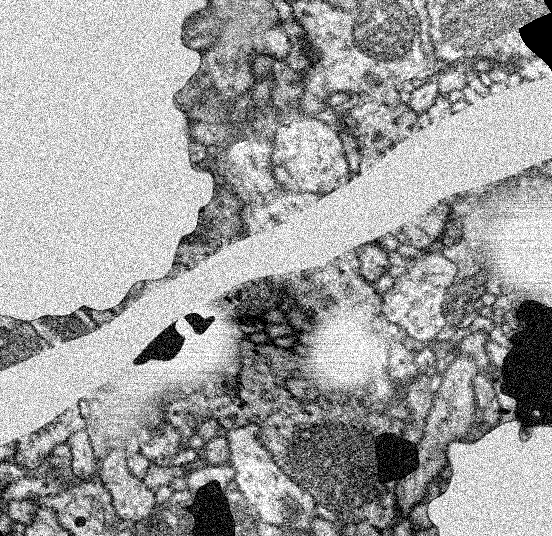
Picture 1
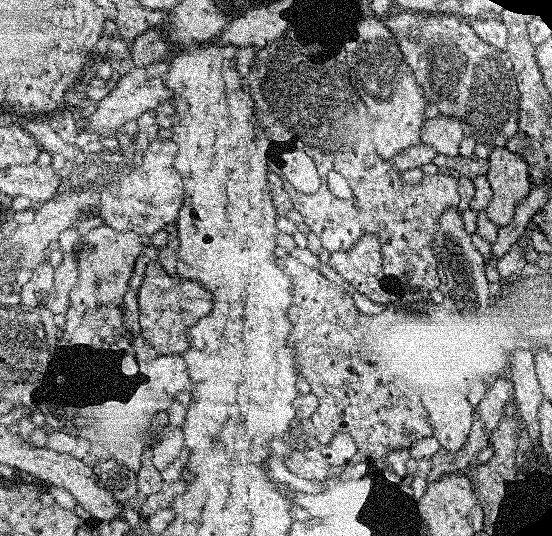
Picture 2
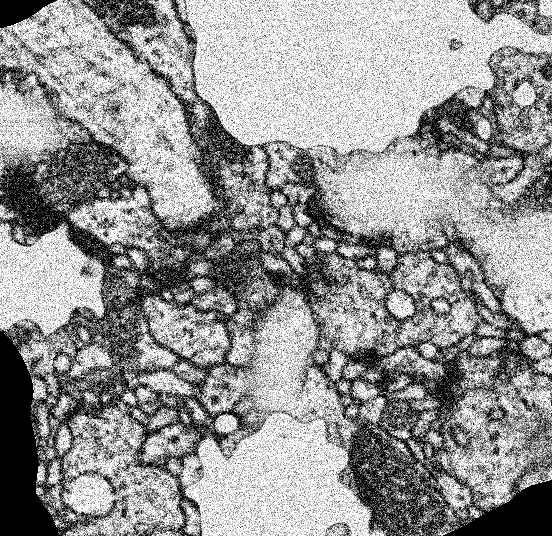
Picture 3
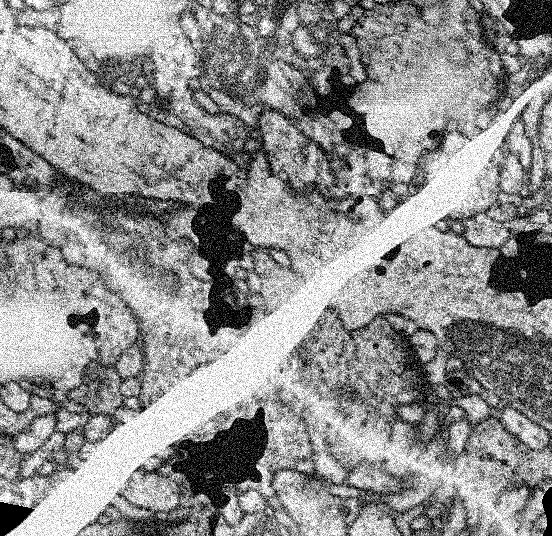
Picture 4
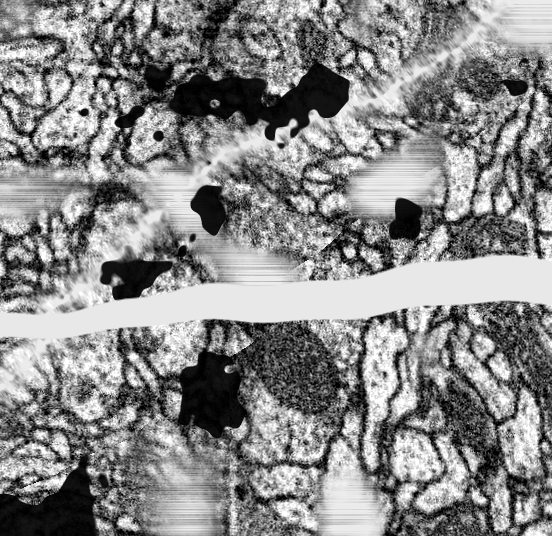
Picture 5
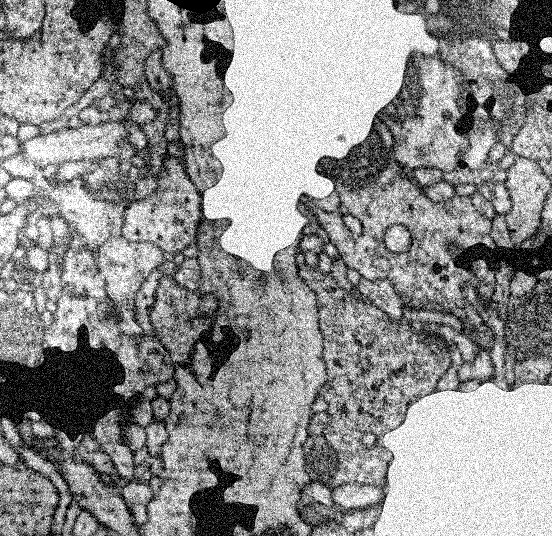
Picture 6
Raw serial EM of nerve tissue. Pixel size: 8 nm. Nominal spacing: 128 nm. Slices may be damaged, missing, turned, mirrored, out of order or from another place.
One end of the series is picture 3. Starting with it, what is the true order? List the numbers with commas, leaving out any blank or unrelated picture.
3, 4, 6, 2, 1, 5

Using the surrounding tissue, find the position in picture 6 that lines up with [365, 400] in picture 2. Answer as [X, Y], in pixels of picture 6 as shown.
[378, 416]

